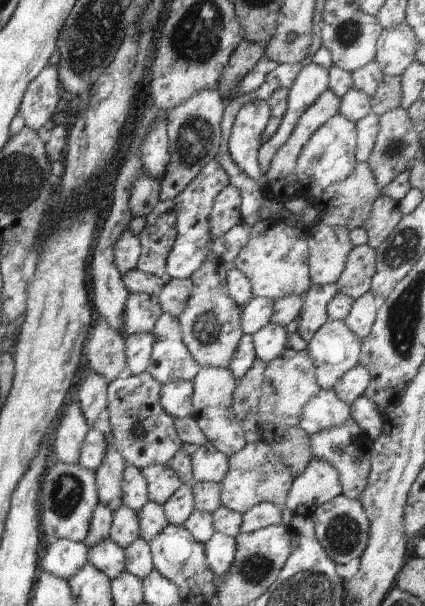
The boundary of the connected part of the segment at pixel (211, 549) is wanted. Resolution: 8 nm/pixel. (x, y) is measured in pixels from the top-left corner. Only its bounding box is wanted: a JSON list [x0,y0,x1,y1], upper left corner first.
[205,532,236,589]

